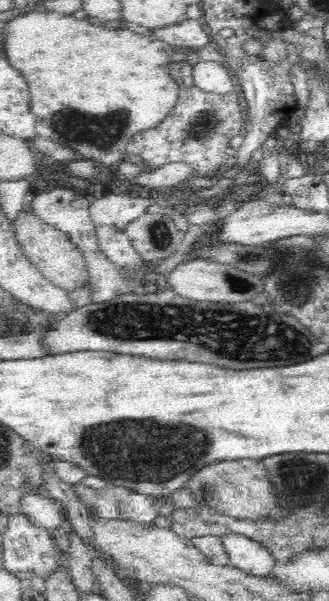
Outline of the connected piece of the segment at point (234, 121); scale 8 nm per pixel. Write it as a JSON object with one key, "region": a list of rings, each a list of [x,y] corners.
{"region":[[[171,61],[168,74],[178,87],[175,105],[155,127],[132,135],[126,145],[126,154],[140,155],[151,169],[169,162],[183,162],[190,165],[197,176],[211,176],[217,169],[224,169],[229,165],[229,156],[225,151],[231,139],[243,133],[245,119],[241,118],[236,92],[219,96],[201,91],[194,87],[192,69],[193,65],[188,61]]]}

